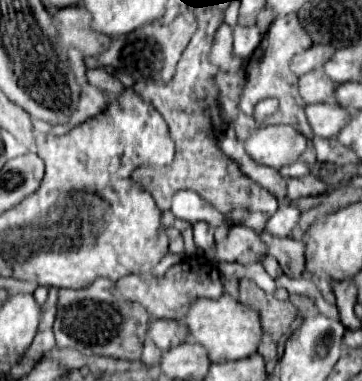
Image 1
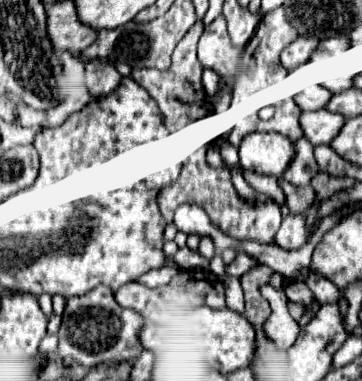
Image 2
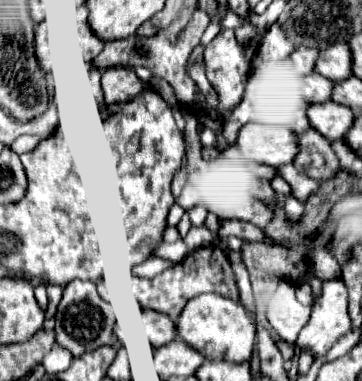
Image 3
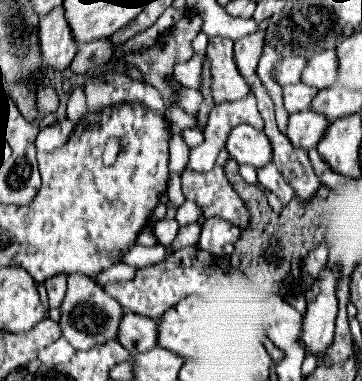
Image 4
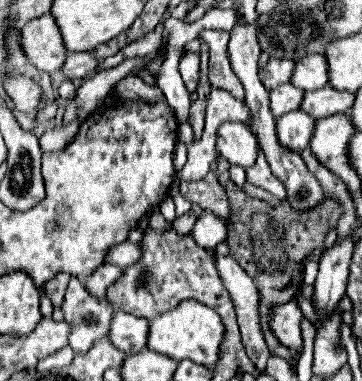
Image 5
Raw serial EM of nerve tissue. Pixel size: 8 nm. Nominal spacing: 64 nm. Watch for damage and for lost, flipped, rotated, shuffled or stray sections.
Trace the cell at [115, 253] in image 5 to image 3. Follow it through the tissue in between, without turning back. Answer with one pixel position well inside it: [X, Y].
[173, 252]

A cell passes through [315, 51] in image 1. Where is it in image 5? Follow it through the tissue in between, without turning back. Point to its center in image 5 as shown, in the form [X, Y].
[278, 71]

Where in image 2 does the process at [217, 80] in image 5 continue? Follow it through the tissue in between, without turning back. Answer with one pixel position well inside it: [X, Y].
[215, 51]

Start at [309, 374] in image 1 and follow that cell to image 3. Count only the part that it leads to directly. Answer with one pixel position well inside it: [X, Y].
[330, 323]

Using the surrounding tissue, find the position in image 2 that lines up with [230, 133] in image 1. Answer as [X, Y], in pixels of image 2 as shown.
[233, 140]

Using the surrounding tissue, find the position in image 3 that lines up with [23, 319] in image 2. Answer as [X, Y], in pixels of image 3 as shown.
[18, 308]

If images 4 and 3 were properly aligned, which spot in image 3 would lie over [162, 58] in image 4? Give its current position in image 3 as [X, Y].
[171, 57]

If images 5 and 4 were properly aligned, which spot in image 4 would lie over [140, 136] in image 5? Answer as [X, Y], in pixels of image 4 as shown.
[134, 139]

